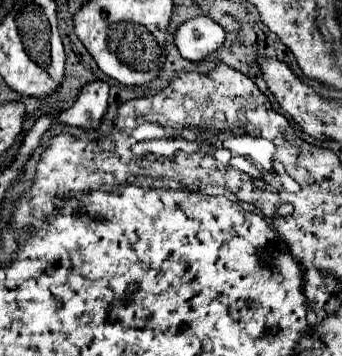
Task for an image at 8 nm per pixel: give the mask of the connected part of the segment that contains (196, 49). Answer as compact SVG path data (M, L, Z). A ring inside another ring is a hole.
M196 16L178 28L174 42L184 60L198 64L212 58L224 46L226 32L208 16Z

